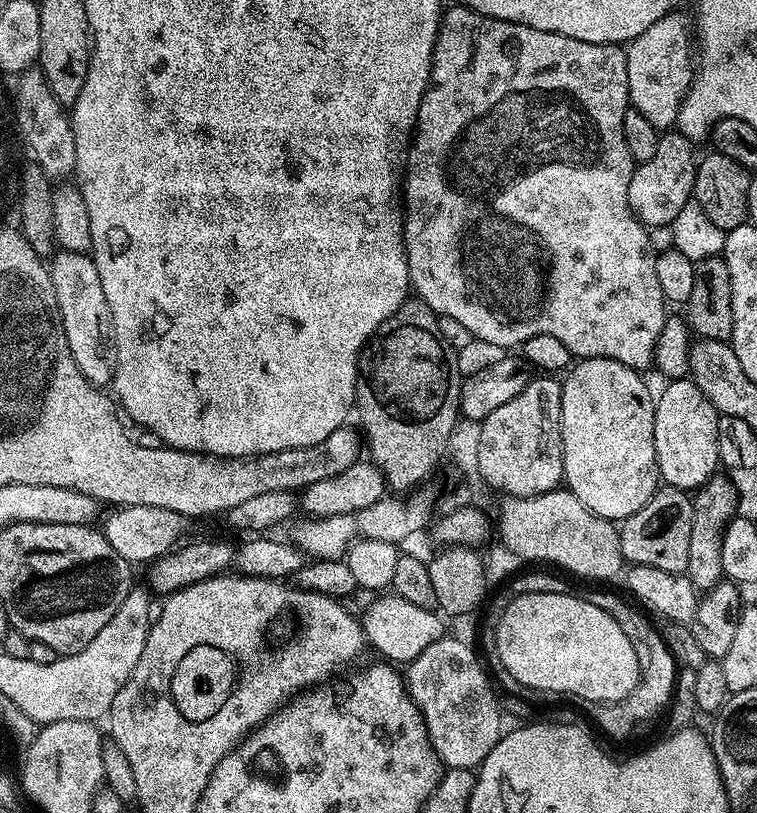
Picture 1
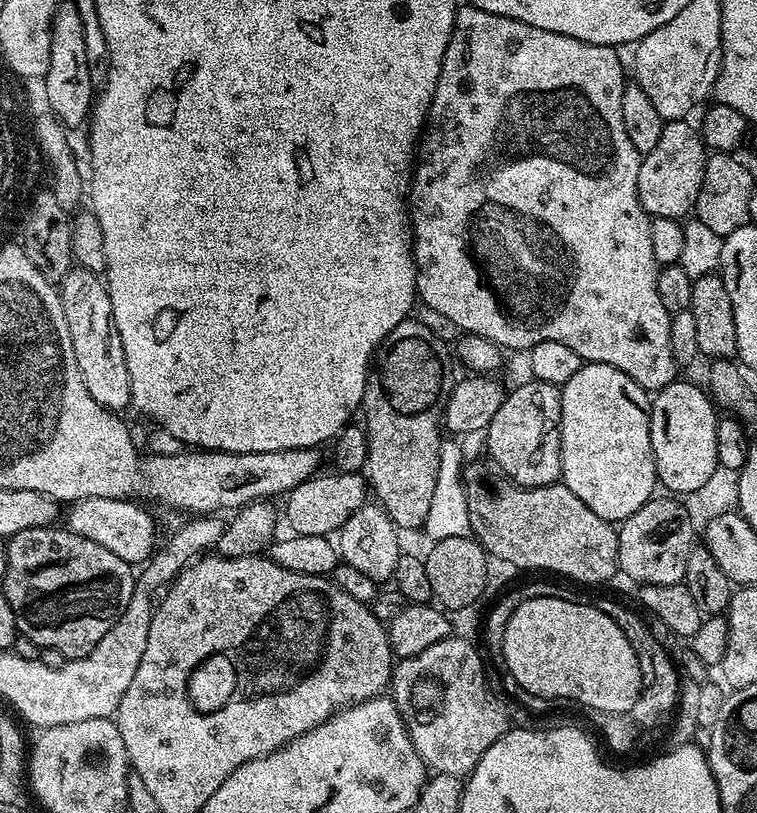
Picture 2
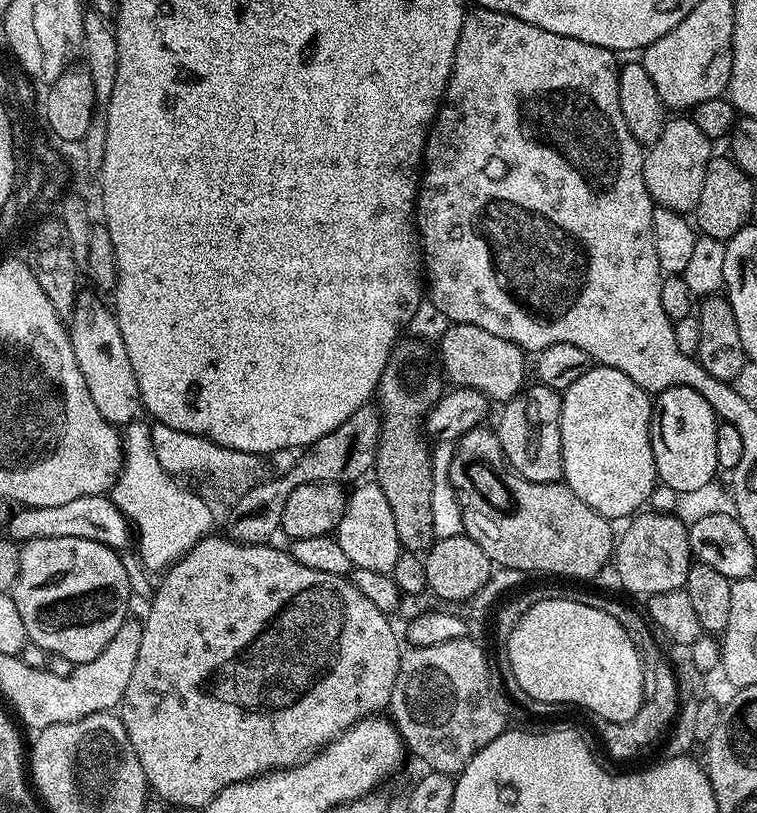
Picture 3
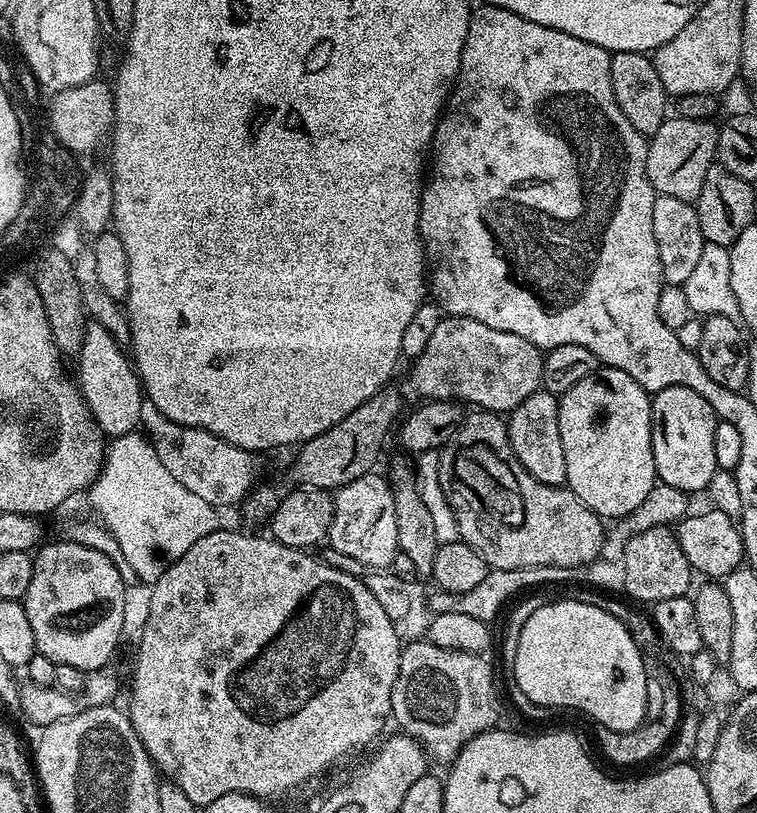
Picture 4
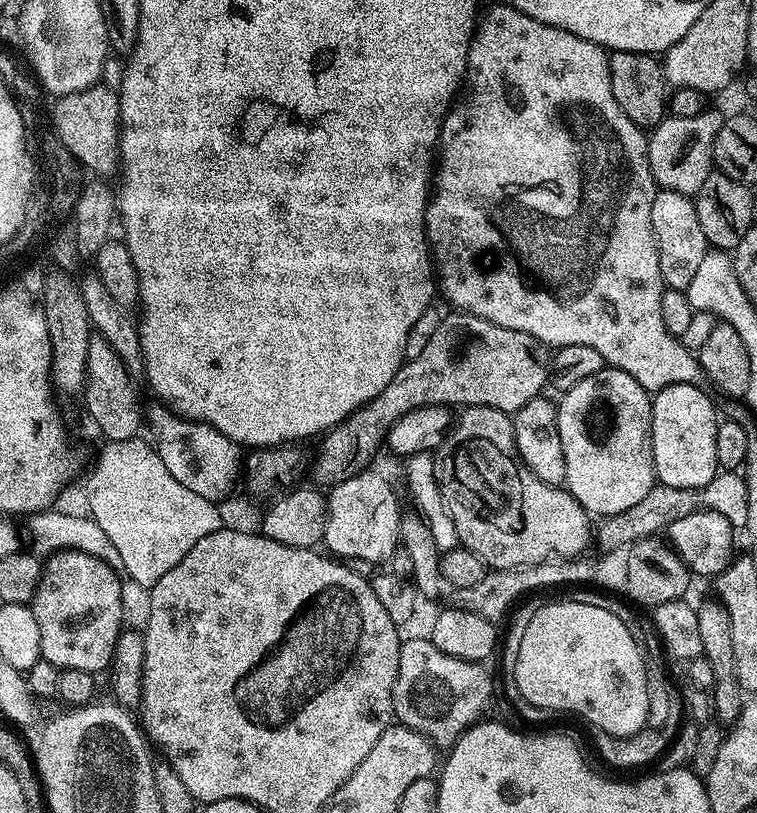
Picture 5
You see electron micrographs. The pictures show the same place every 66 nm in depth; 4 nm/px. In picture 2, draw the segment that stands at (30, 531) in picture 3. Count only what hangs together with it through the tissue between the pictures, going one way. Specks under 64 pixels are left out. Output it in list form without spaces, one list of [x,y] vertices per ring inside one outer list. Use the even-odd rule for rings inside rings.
[[[86,498],[69,503],[66,508],[68,521],[66,527],[69,532],[78,534],[82,538],[90,538],[90,542],[98,542],[98,546],[106,546],[110,554],[118,554],[126,563],[133,566],[140,566],[150,558],[154,550],[154,520],[144,508],[139,508],[139,503],[131,499],[119,500],[118,498]]]

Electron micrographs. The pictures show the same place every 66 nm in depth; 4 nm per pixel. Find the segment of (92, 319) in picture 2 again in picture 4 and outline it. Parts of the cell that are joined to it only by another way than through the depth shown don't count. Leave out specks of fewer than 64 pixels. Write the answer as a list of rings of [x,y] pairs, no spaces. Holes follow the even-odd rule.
[[[92,322],[85,327],[84,341],[78,353],[79,360],[78,387],[100,431],[108,438],[137,431],[141,427],[139,415],[146,397],[140,377],[130,363],[125,349],[110,334],[110,330],[106,330],[106,326]]]

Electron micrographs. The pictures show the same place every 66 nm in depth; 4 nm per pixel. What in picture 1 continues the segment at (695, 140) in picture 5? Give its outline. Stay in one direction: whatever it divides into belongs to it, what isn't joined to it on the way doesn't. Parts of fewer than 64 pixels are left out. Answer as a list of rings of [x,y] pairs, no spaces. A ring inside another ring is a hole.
[[[668,130],[663,133],[658,142],[658,150],[654,150],[654,158],[641,160],[637,163],[634,174],[630,178],[630,206],[641,224],[648,228],[667,224],[671,226],[674,218],[682,214],[684,207],[693,199],[696,191],[696,165],[698,152],[695,152],[693,141],[683,136],[678,130]]]

